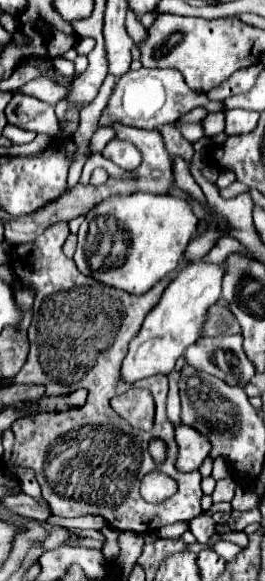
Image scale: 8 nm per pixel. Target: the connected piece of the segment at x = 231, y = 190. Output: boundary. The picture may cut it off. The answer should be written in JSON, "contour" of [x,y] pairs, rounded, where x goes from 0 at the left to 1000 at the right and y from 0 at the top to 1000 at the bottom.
{"contour":[[[887,312],[875,318],[864,318],[845,325],[830,325],[830,336],[849,343],[868,343],[909,332],[932,330],[936,327],[940,324],[928,318]]]}

